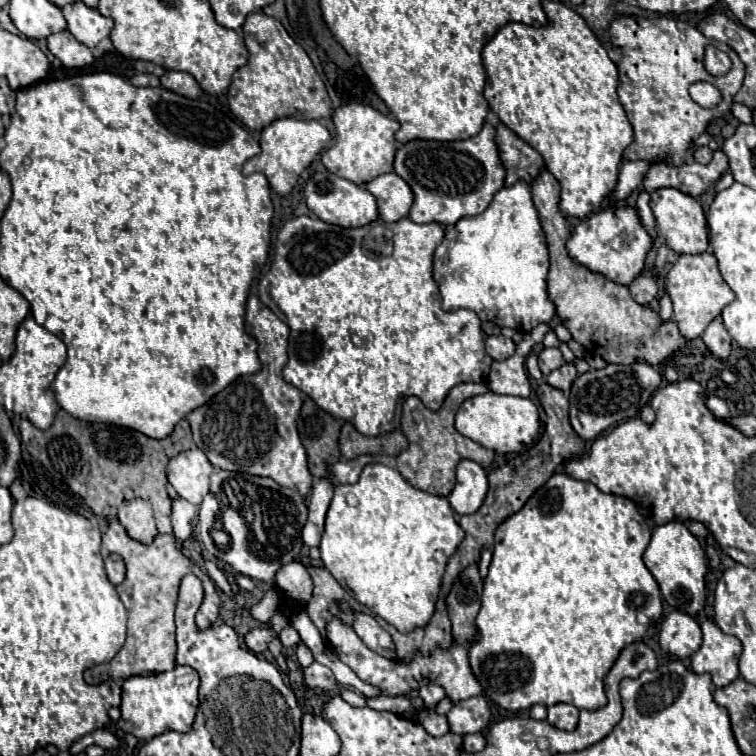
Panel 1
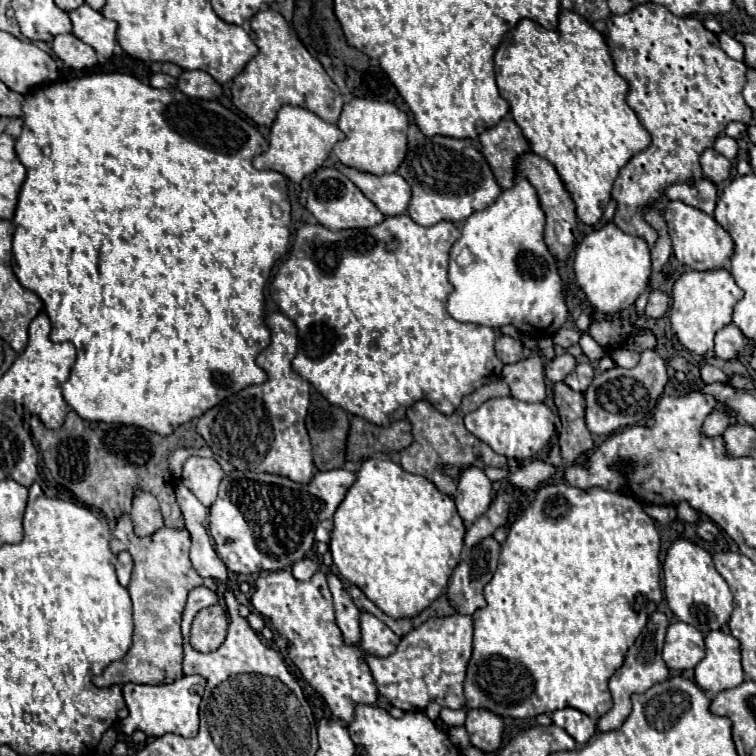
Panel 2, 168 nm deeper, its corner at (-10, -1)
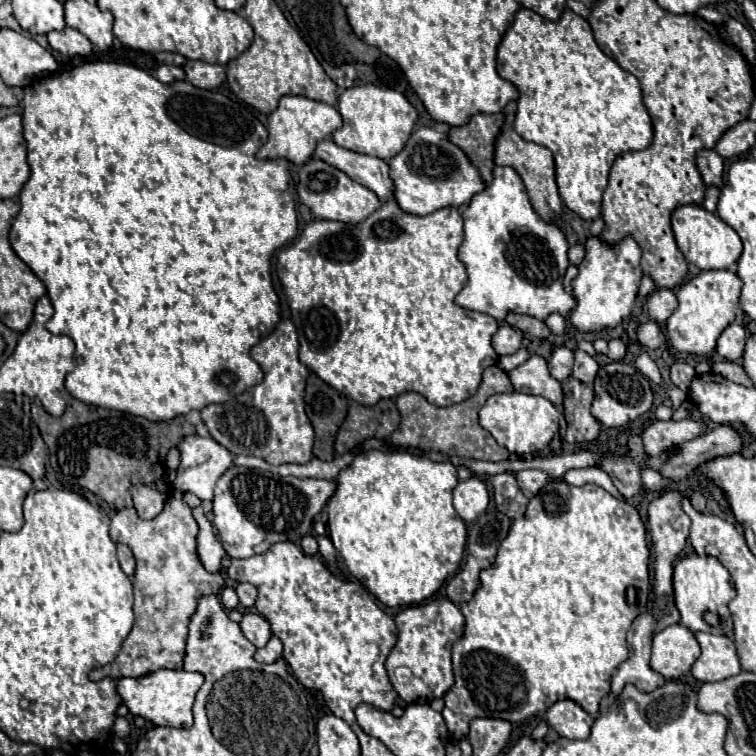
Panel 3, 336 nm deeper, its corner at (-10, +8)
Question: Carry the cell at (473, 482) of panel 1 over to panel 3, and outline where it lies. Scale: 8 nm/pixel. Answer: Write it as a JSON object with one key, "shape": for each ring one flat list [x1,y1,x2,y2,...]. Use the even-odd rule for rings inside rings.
{"shape":[[480,477,462,479,454,489,454,509,464,521,476,519,488,507,488,489]]}

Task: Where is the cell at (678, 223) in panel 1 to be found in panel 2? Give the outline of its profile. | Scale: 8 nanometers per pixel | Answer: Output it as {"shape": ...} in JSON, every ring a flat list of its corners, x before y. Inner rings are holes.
{"shape":[[668,202,664,212,664,220,668,224,668,234,672,240,674,256,678,262,686,264,692,270,716,270,722,268,724,262,734,254,734,242,730,234,708,214,698,208,692,208,684,202]]}

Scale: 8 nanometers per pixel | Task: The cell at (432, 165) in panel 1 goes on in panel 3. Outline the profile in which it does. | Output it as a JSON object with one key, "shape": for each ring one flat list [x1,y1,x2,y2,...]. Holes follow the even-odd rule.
{"shape":[[432,127,416,129,406,147,388,161,390,177,394,181,394,197,402,211,412,215,430,215,444,207,468,205,470,199,484,191,486,183,480,171,472,165,468,155,450,141,446,133,434,131]]}

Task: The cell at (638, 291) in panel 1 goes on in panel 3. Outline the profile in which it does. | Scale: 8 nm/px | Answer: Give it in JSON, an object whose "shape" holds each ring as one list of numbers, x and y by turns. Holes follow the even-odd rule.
{"shape":[[654,289,648,295,646,307,648,307,648,315,652,317,652,321,662,323,678,307,678,301,676,301,676,295,674,295,672,289]]}

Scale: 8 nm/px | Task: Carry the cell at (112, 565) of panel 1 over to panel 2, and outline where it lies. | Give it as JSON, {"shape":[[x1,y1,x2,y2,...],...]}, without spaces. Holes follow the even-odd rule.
{"shape":[[120,552,118,554,118,562,116,562,116,572,118,572,118,580,122,586,126,586,130,582,130,574,132,574,132,556,128,552]]}

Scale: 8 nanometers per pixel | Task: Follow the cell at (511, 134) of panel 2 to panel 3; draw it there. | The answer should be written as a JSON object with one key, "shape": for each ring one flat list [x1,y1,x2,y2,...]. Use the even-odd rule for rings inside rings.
{"shape":[[490,113,490,115,474,115,470,123,462,127,450,129,450,139,456,143,480,169,480,175,486,183,492,183,494,175,494,141,500,135,502,125,506,123,506,115]]}

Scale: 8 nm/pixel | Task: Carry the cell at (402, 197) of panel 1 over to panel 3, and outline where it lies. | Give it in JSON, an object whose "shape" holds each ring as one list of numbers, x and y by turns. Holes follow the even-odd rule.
{"shape":[[332,139,320,141,314,153,318,153,318,157,324,159,326,163,332,163,332,167,340,167,340,171,344,171,356,183,374,191,380,201,394,199,394,183,390,177,390,165,384,159,342,149]]}

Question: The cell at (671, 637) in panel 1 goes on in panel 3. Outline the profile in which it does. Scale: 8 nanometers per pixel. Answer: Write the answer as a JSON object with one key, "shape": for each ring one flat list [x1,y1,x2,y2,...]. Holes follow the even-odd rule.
{"shape":[[682,623,670,625,654,635,650,665,666,679,678,679,690,671,692,663,700,657,700,645,694,633]]}

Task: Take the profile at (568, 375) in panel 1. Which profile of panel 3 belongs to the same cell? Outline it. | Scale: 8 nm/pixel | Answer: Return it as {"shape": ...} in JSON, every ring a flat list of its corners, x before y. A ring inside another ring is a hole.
{"shape":[[576,349,576,359,574,359,574,369,572,369,572,377,580,379,586,385,592,385,594,377,598,373,598,363,594,357,590,357,588,353]]}

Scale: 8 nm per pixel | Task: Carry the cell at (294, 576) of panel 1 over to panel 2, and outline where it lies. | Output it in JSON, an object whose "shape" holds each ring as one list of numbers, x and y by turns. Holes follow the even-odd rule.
{"shape":[[304,558,304,560,296,562,294,568,292,568,292,572,294,572,294,576,296,576,298,580,310,580,316,570,318,570,318,566,316,566,316,562,312,562,310,558]]}

